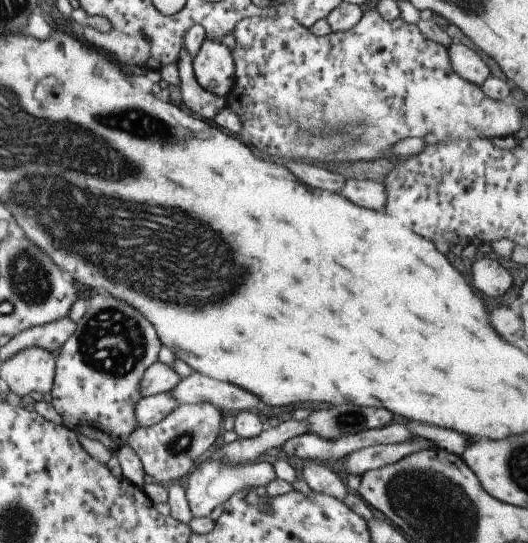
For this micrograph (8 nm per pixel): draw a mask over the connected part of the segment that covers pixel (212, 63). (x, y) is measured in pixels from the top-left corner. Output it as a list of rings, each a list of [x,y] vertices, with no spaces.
[[[205,36],[191,60],[191,67],[200,88],[222,98],[230,87],[233,88],[233,58],[220,41]]]

